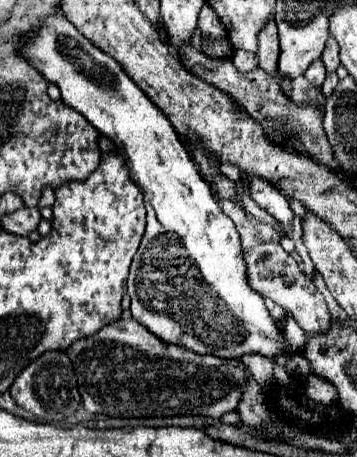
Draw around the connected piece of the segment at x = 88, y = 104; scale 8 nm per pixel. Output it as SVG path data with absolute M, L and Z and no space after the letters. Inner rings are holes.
M51 16L41 24L39 34L23 44L23 54L49 82L55 82L61 90L61 100L81 112L91 124L109 140L115 142L119 154L127 160L131 180L145 194L147 228L137 254L133 256L129 272L129 296L131 314L147 330L159 336L167 344L181 344L199 354L215 354L221 358L241 358L243 354L261 354L269 360L285 358L287 372L291 376L311 376L311 364L307 364L305 350L287 352L287 338L277 326L277 320L269 314L263 296L255 292L247 280L247 262L243 260L243 248L239 232L233 220L221 210L219 200L211 184L201 176L199 166L183 146L175 128L167 116L147 98L145 92L123 72L123 68L105 52L95 48L67 18Z

